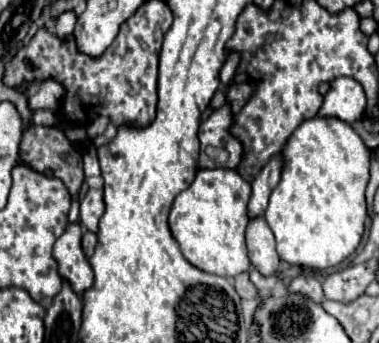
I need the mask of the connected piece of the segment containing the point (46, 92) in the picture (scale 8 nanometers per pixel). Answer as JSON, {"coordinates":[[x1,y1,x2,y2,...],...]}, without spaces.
{"coordinates":[[42,81,34,89,26,91,28,107,32,111,38,111,38,109,58,109,62,95,64,95,64,87,60,83,56,83,56,81]]}

